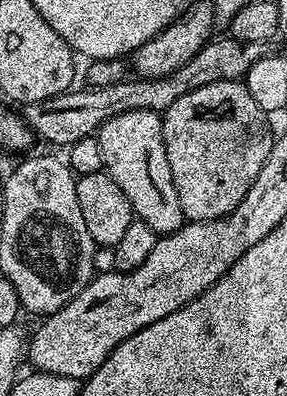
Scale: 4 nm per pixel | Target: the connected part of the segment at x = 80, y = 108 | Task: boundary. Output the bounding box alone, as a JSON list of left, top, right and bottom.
[22,36,270,148]

